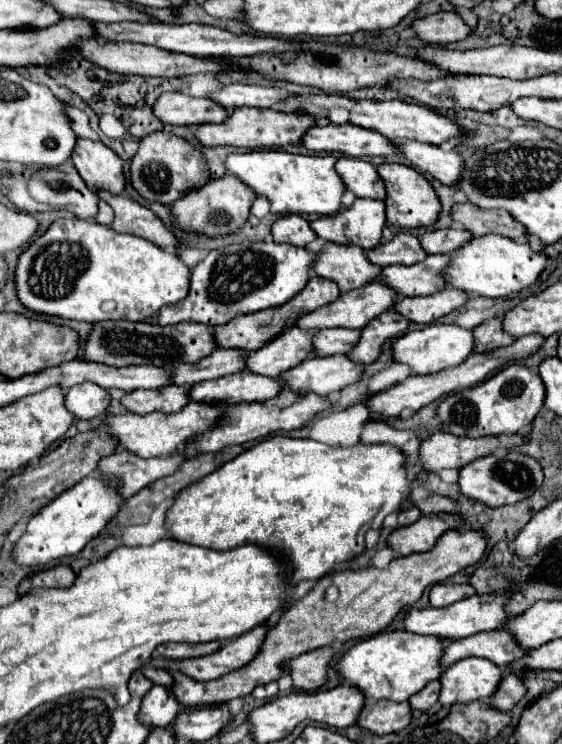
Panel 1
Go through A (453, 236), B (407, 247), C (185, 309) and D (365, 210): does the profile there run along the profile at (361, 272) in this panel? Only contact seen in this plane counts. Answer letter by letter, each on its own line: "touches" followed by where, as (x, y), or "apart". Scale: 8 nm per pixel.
A: apart
B: touches (369, 260)
C: touches (312, 262)
D: touches (347, 245)

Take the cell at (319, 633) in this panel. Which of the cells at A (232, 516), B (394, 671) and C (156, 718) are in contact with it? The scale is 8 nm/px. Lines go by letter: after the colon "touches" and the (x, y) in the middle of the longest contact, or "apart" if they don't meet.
A: touches (324, 576)
B: touches (371, 636)
C: touches (176, 698)

